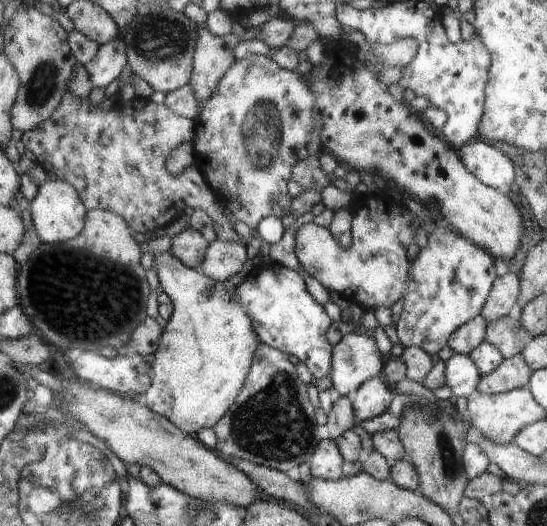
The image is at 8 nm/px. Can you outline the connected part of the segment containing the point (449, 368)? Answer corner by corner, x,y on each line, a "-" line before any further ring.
454,354
444,363
445,385
450,387
452,394
457,398
468,398
477,390
480,372
477,365
470,360
469,355

